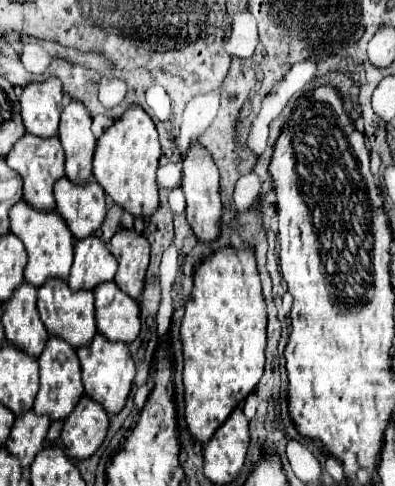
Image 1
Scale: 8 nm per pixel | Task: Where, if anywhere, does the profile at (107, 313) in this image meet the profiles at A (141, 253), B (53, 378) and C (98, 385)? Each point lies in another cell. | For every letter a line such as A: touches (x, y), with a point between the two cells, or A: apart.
A: touches (123, 292)
B: apart
C: touches (111, 340)

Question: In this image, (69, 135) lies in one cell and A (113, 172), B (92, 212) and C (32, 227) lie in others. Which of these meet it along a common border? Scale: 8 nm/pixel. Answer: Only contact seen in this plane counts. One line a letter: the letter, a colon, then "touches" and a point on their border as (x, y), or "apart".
A: touches (92, 159)
B: touches (77, 184)
C: apart

